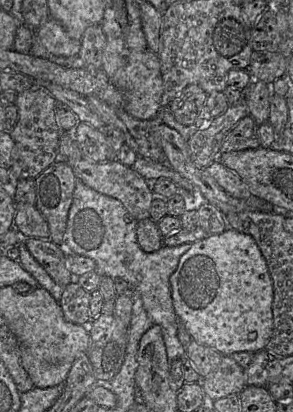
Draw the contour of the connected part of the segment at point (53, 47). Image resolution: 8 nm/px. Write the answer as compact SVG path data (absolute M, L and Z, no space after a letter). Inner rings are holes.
M51 17L37 29L37 36L42 46L55 56L76 57L81 48L81 40L68 36L64 26Z

